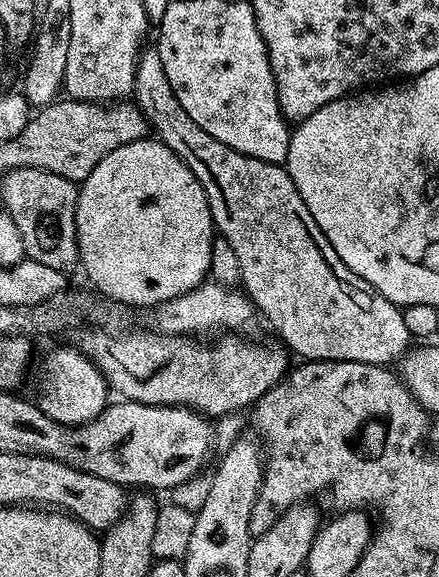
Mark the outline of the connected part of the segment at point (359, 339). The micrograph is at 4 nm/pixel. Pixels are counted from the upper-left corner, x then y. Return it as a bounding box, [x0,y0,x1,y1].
[132,47,411,366]

